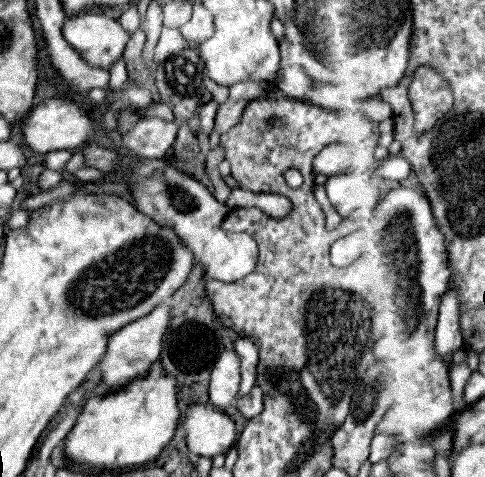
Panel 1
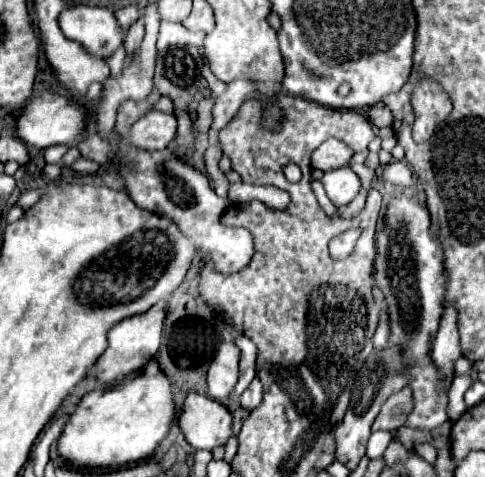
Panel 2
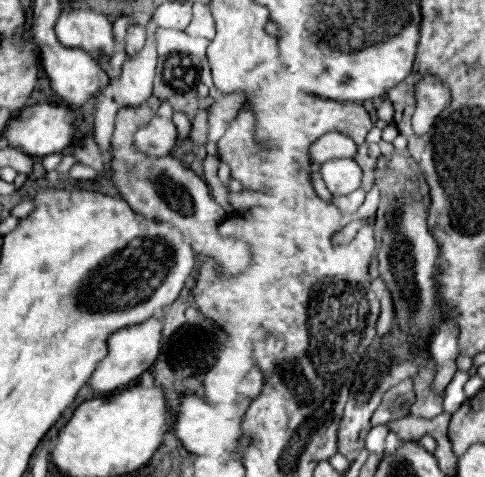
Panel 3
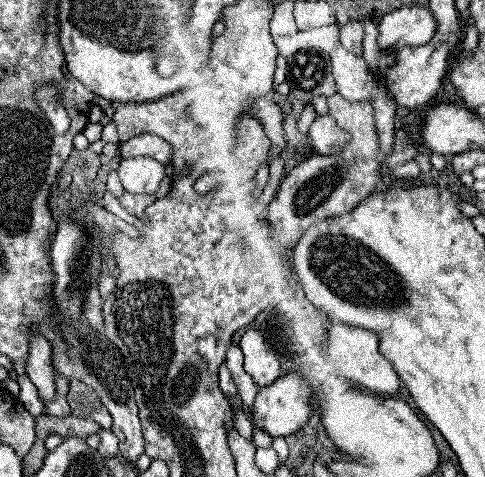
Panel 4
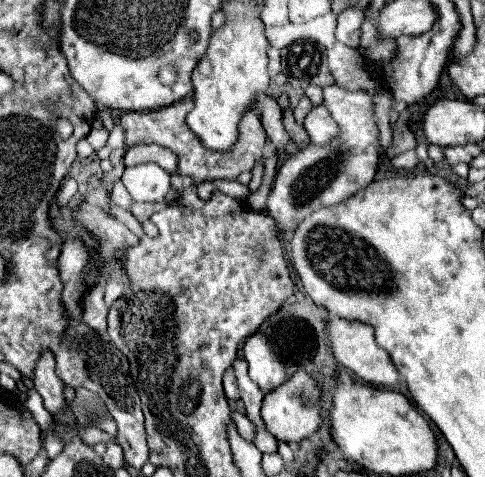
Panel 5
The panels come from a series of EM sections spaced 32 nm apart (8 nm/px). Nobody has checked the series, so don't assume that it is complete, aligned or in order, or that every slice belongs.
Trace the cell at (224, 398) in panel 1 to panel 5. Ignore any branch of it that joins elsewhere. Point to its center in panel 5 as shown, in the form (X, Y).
(265, 370)

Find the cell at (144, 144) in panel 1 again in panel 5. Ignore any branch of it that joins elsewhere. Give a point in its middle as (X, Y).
(318, 124)

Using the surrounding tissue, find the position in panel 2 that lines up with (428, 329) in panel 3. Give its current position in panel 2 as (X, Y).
(427, 337)

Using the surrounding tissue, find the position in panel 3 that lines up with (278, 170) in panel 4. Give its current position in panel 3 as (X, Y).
(209, 170)

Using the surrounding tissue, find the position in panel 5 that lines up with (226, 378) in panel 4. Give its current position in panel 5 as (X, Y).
(230, 386)

